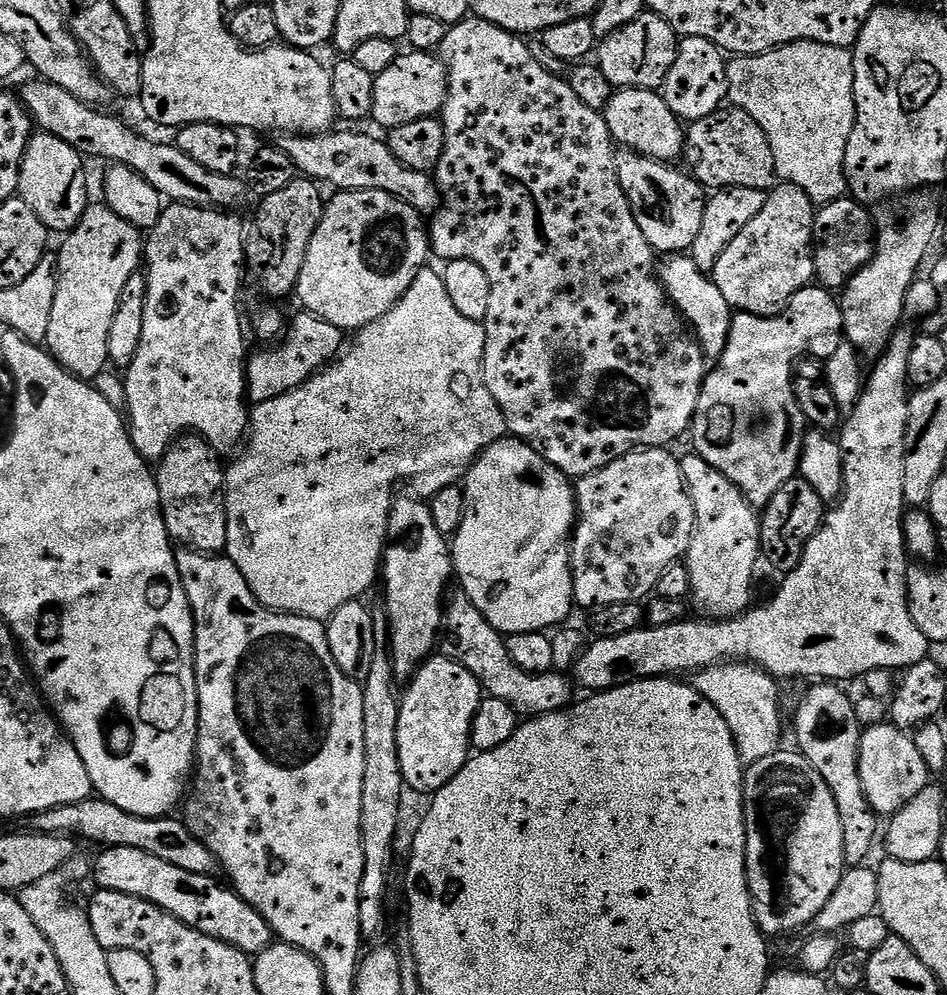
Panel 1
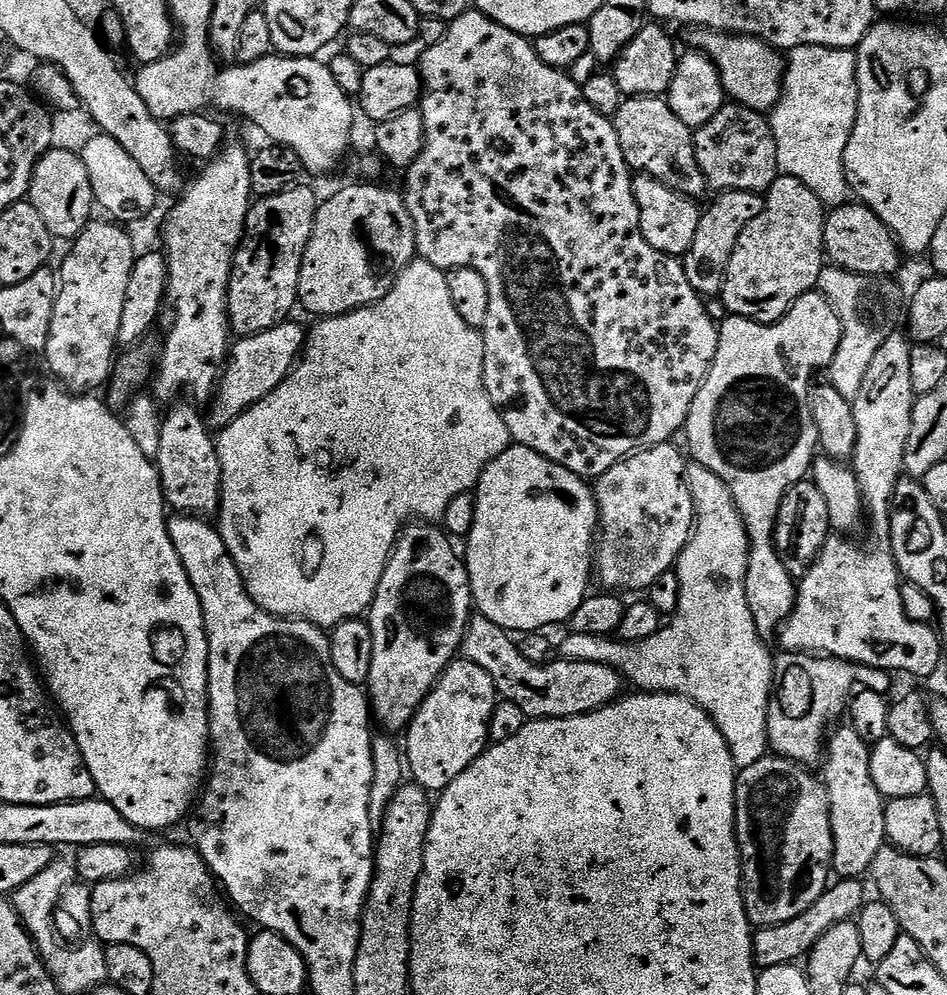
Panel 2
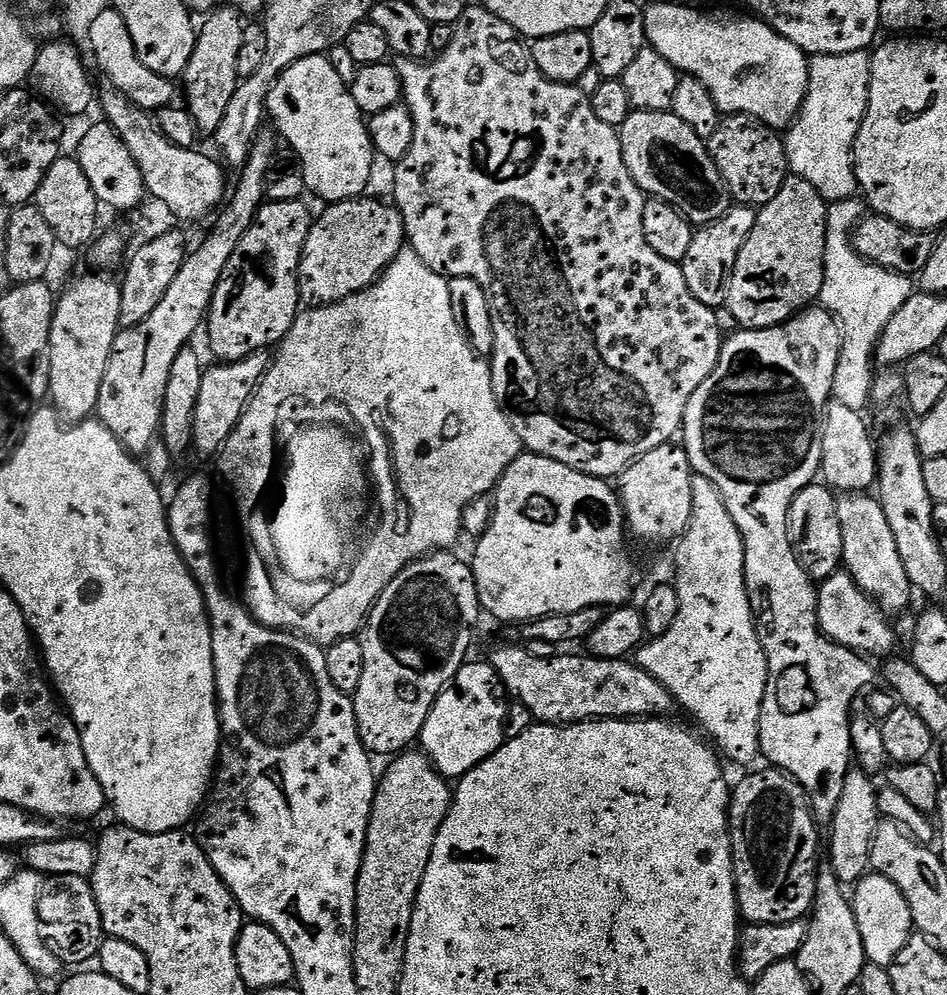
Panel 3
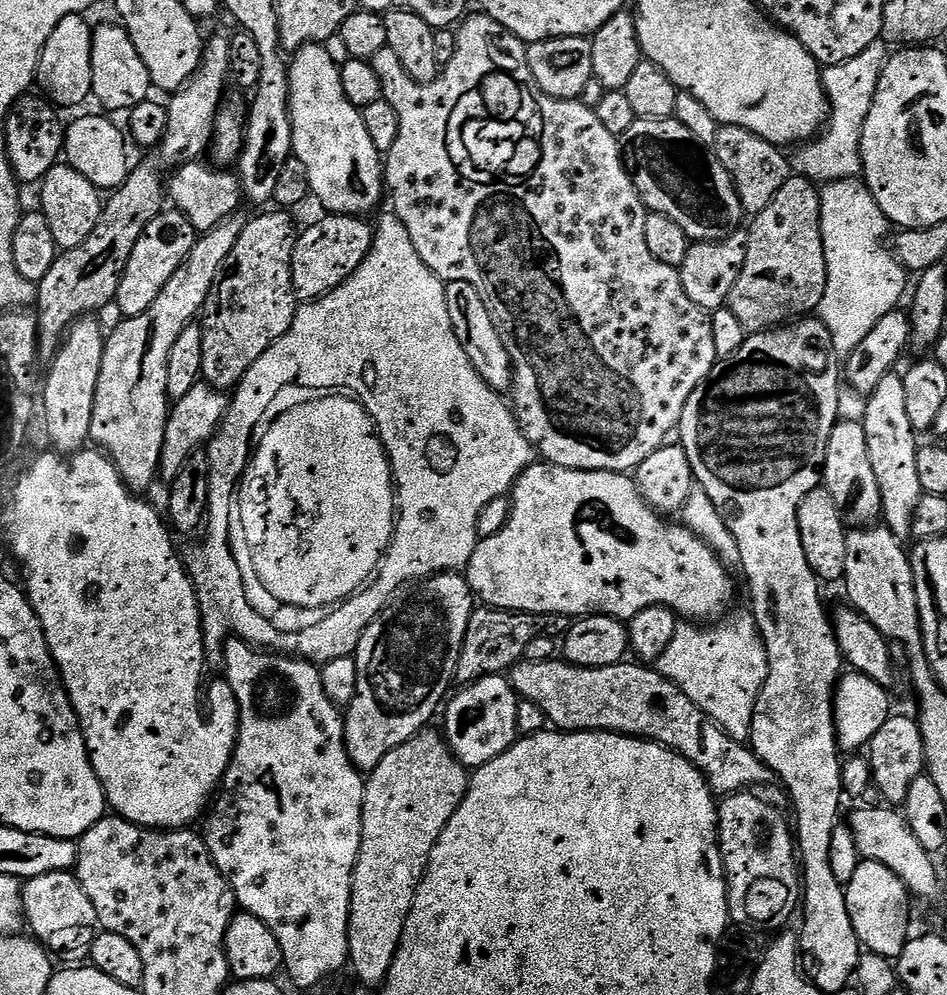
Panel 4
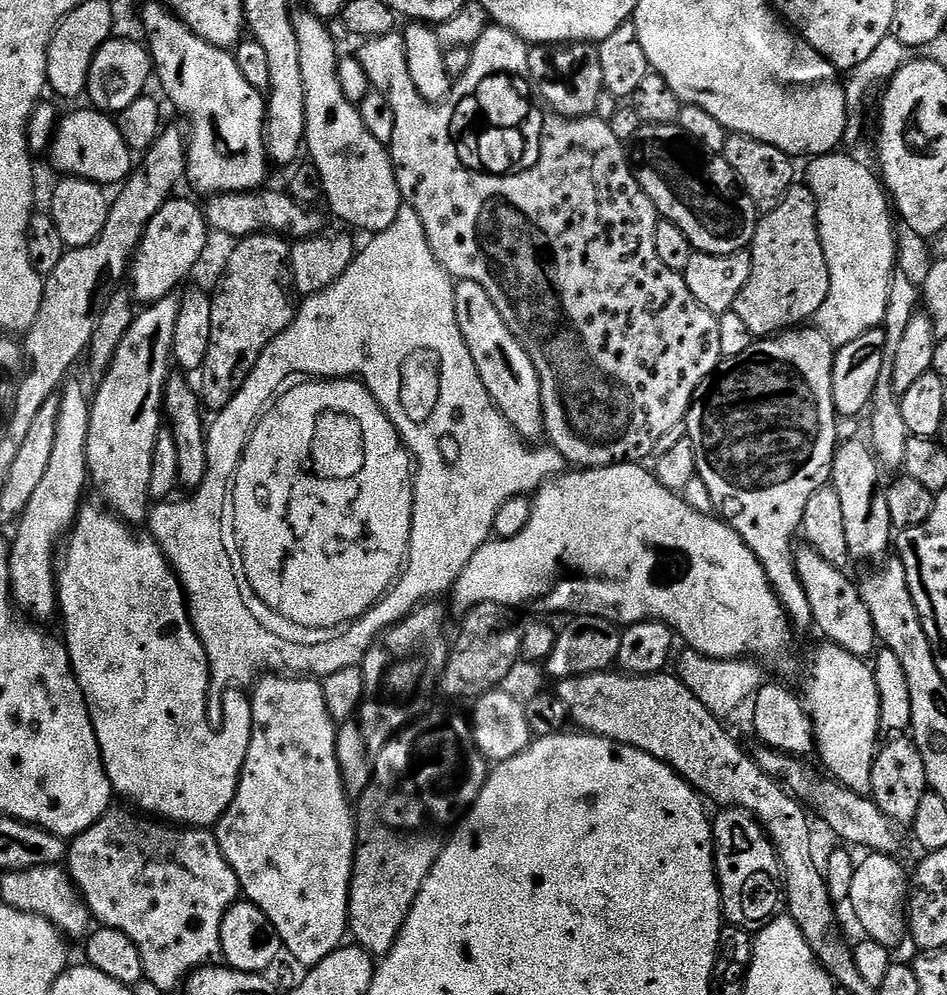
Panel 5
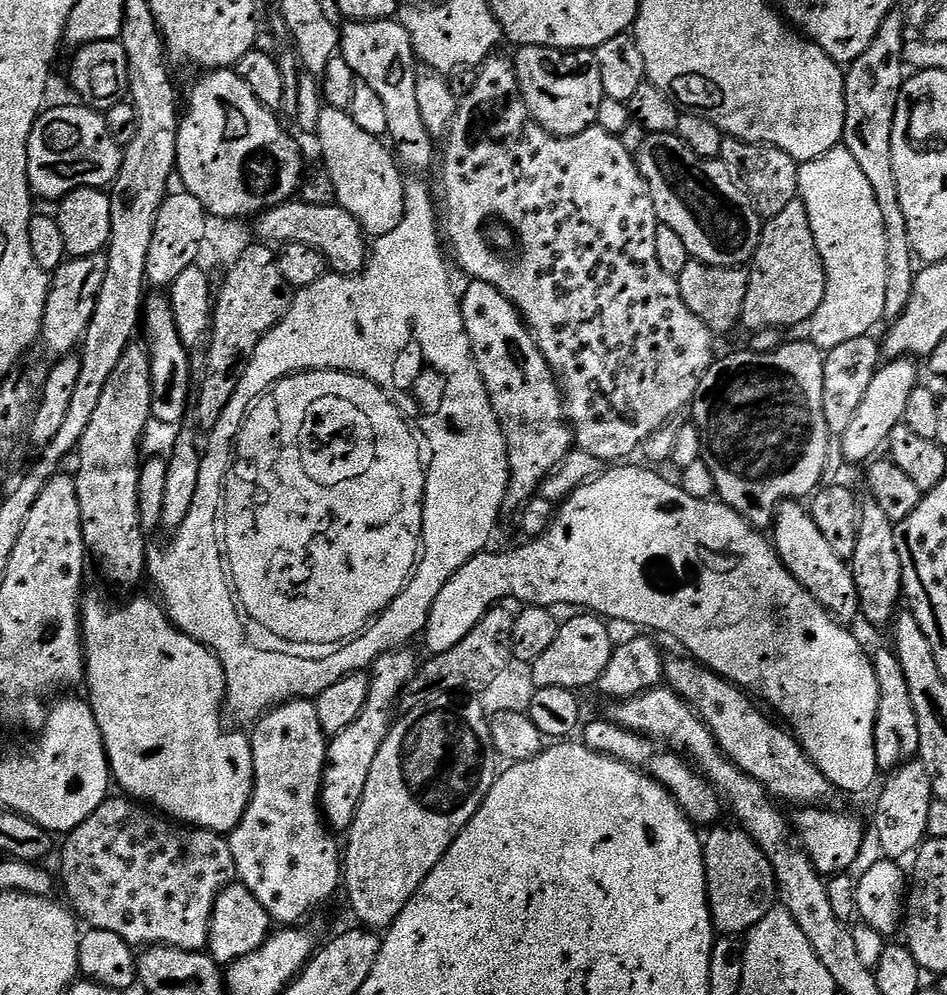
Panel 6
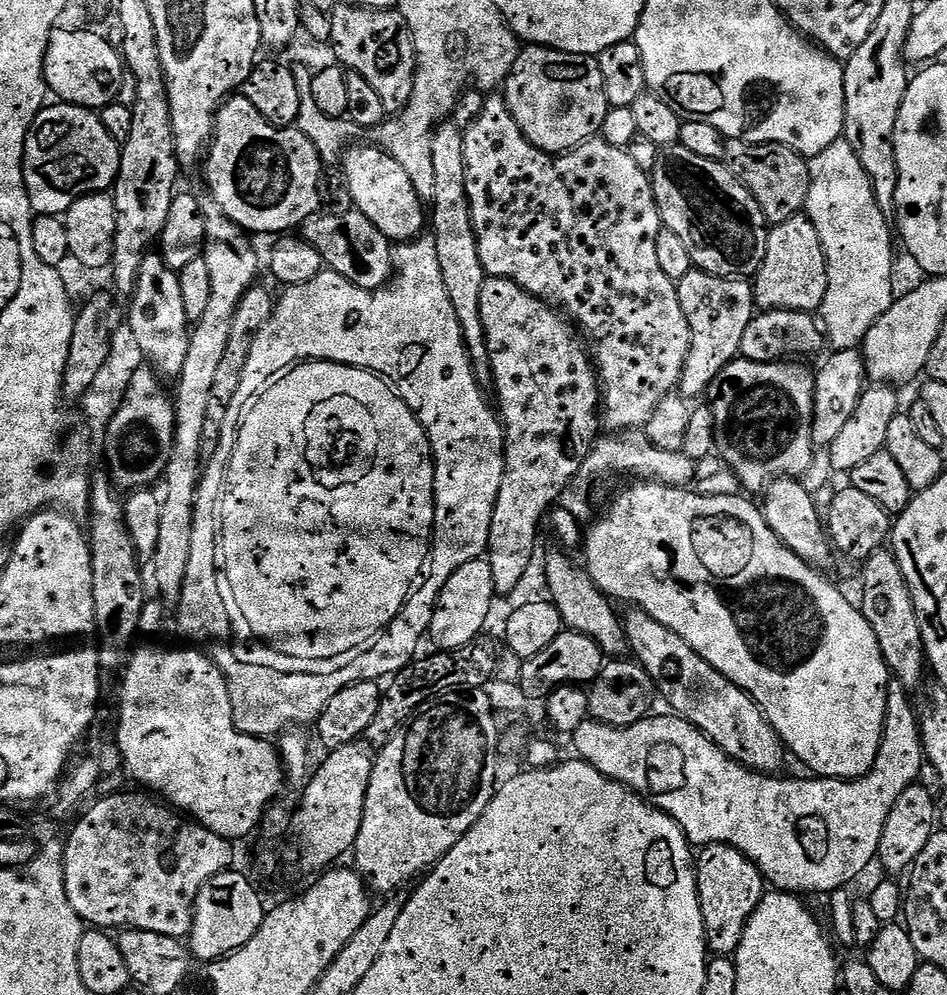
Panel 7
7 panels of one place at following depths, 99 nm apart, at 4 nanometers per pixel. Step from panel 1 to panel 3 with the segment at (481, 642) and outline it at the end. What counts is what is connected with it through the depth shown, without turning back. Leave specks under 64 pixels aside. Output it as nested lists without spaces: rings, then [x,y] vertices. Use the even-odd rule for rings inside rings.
[[[500,646],[491,656],[488,656],[488,662],[494,666],[495,672],[502,678],[504,688],[507,689],[509,697],[515,703],[526,706],[526,710],[530,710],[533,718],[541,724],[559,724],[563,726],[566,724],[583,724],[585,720],[634,720],[637,718],[668,718],[673,715],[671,712],[672,708],[674,709],[674,701],[670,693],[666,690],[666,686],[662,686],[653,676],[646,674],[646,670],[642,670],[639,664],[629,662],[627,659],[599,660],[598,657],[591,654],[583,655],[563,656],[563,654],[557,654],[550,658],[534,658],[534,654],[530,654],[527,647],[520,646],[520,648],[514,648],[512,646]]]

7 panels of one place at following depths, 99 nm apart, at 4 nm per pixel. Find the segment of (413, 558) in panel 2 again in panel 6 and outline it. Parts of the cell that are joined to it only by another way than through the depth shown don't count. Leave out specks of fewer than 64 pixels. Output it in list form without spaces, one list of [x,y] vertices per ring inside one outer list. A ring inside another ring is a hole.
[[[408,651],[387,652],[377,658],[370,669],[370,694],[366,698],[366,706],[362,706],[362,714],[358,714],[358,722],[346,726],[342,734],[329,739],[328,765],[324,767],[324,781],[320,787],[320,806],[329,829],[337,833],[347,833],[358,814],[358,806],[366,790],[366,778],[370,778],[370,766],[374,766],[374,758],[378,758],[378,750],[382,750],[382,742],[386,742],[397,715],[396,699],[404,696],[404,687],[418,671],[418,659]]]

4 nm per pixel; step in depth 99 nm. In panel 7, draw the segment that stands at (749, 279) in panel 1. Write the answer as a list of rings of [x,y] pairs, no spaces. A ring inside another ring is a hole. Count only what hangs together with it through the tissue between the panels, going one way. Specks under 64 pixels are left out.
[[[801,214],[794,218],[786,218],[786,222],[773,224],[768,229],[766,242],[766,258],[754,277],[756,293],[755,307],[769,312],[770,310],[798,310],[799,312],[815,313],[822,306],[828,289],[828,267],[822,250],[822,242],[818,230],[814,230],[814,222],[807,215]]]

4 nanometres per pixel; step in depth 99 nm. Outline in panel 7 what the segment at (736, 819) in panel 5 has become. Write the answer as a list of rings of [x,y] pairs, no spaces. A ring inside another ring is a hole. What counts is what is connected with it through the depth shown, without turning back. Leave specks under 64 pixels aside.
[[[706,844],[699,849],[694,860],[696,885],[698,886],[698,906],[702,906],[702,926],[712,956],[735,957],[746,930],[750,914],[762,902],[766,891],[764,876],[734,846],[729,844]]]

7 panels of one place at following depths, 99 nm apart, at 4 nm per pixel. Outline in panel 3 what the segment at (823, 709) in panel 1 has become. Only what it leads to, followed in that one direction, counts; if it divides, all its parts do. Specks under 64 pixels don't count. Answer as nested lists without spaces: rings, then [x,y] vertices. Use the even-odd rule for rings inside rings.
[[[861,770],[849,771],[846,778],[846,786],[842,786],[842,798],[838,798],[838,810],[834,810],[834,818],[830,825],[830,831],[826,836],[827,863],[834,870],[841,884],[855,886],[869,875],[870,850],[874,842],[876,828],[882,819],[878,810],[876,798],[877,785],[872,785],[873,777]]]

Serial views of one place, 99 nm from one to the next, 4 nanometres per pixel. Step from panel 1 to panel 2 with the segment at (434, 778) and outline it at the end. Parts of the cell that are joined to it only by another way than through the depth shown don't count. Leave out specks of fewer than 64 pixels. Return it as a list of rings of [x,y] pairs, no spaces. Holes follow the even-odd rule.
[[[457,658],[448,665],[414,714],[412,721],[408,723],[406,735],[403,737],[405,740],[402,741],[407,771],[419,788],[423,788],[429,794],[443,792],[446,786],[450,786],[450,782],[454,782],[454,778],[458,778],[458,774],[462,774],[462,770],[466,770],[466,766],[470,766],[483,754],[490,744],[488,727],[497,703],[498,693],[494,680],[481,666],[476,666],[474,662],[465,658]]]

